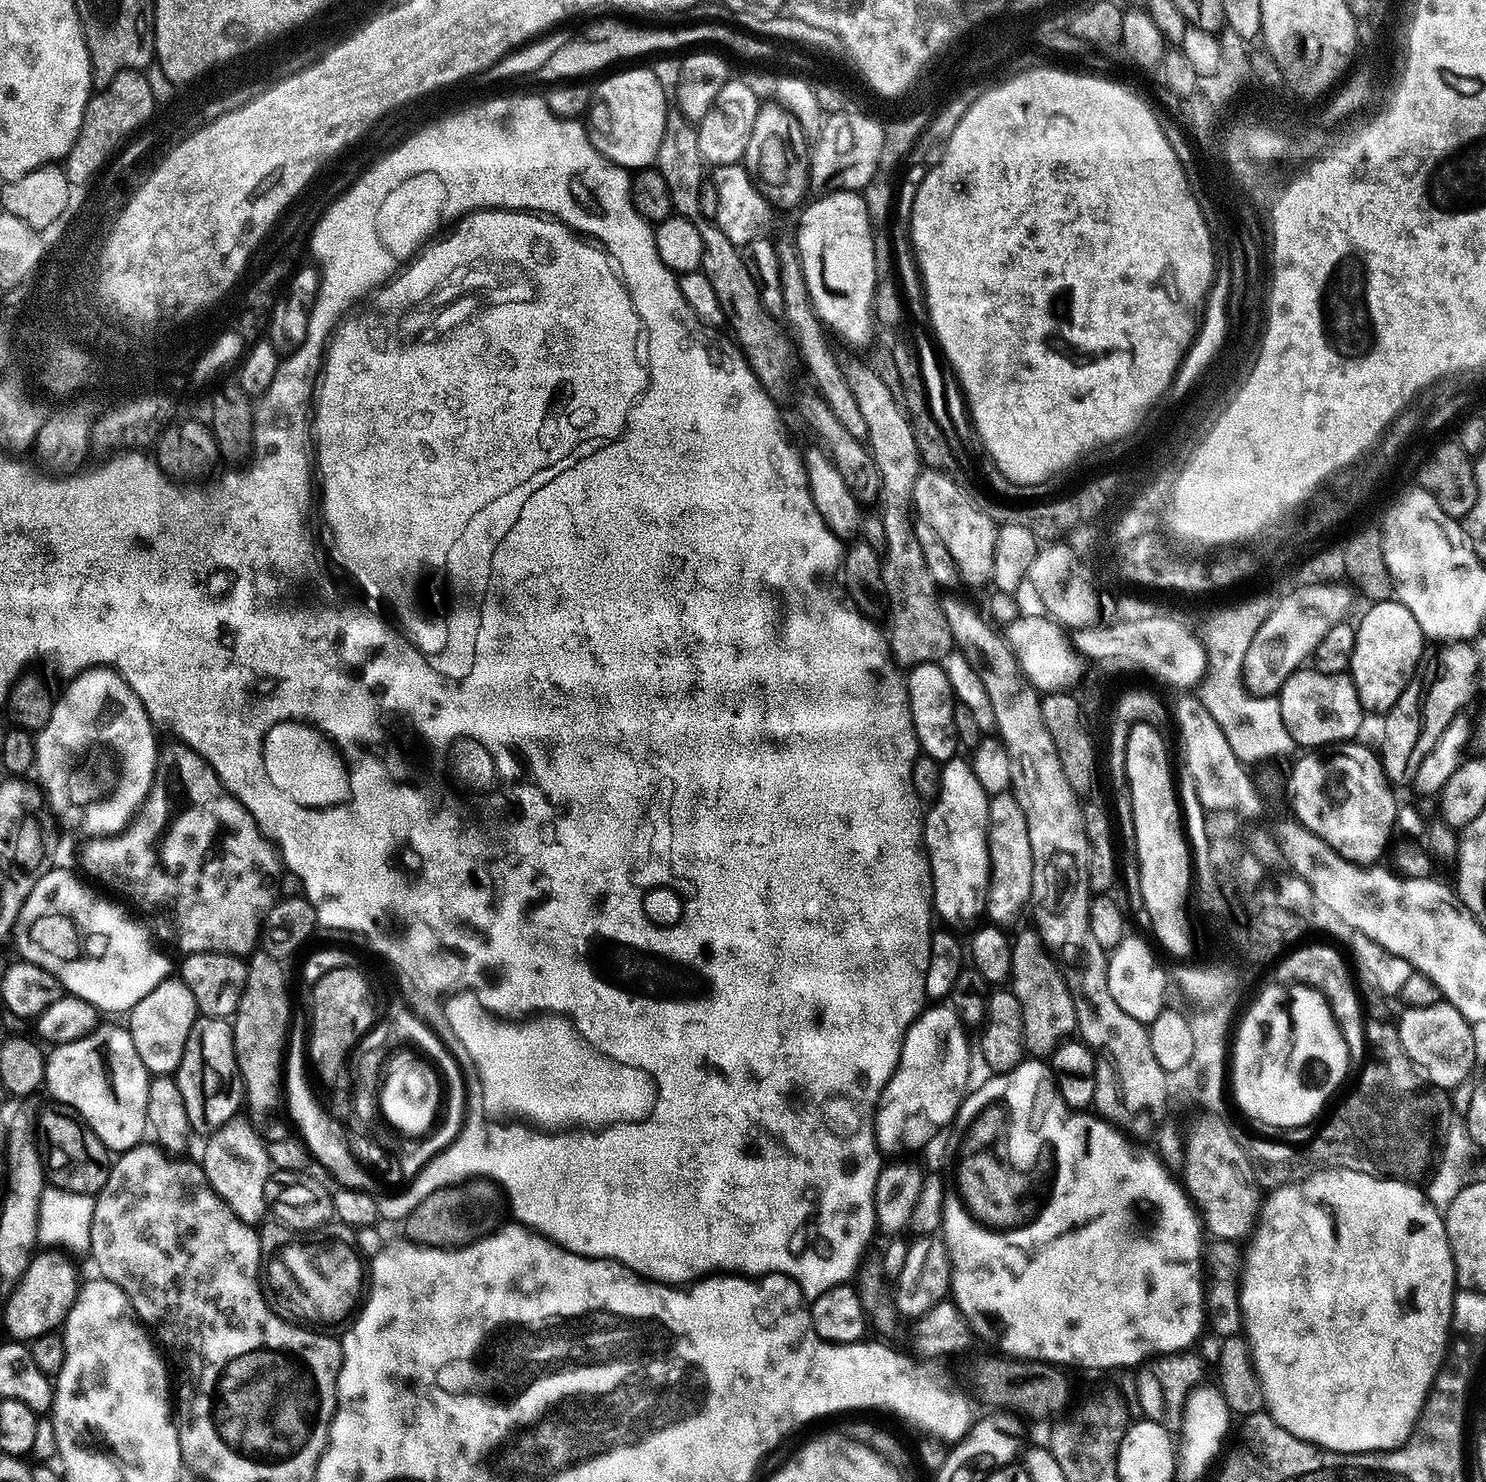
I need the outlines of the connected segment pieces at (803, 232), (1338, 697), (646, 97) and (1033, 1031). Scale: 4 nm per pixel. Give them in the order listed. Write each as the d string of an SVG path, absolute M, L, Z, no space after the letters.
M859 191L826 192L815 199L813 204L803 205L794 241L812 306L818 317L850 343L864 344L874 336L876 282L874 238L871 237L866 202Z
M1301 666L1294 674L1290 674L1290 678L1286 678L1280 687L1278 699L1282 720L1293 745L1301 744L1304 750L1340 746L1359 737L1356 735L1360 732L1360 723L1366 719L1358 690L1348 672L1322 672L1315 666Z
M625 67L616 74L616 80L608 80L604 88L600 88L600 97L592 100L592 107L586 113L586 127L592 144L606 158L629 170L639 170L655 165L658 146L662 146L662 138L669 131L668 108L670 112L670 96L664 93L664 84L648 68Z
M1035 930L1022 932L1012 940L1010 991L1021 1004L1025 1053L1032 1058L1051 1057L1076 1032L1076 1011L1059 965Z

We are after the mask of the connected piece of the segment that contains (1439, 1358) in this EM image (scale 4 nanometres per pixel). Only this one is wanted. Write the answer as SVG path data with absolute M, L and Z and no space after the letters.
M1331 1166L1321 1167L1320 1172L1312 1172L1305 1178L1301 1184L1297 1182L1285 1182L1278 1188L1271 1189L1267 1193L1268 1196L1263 1197L1262 1203L1258 1208L1258 1219L1255 1221L1254 1227L1251 1229L1250 1235L1247 1237L1248 1249L1242 1252L1242 1267L1240 1272L1240 1280L1238 1279L1238 1305L1240 1309L1240 1323L1242 1325L1243 1339L1248 1341L1248 1354L1252 1360L1252 1369L1256 1372L1256 1381L1260 1386L1260 1399L1263 1407L1266 1409L1273 1422L1282 1428L1284 1432L1290 1433L1292 1436L1317 1444L1319 1448L1329 1448L1331 1452L1390 1452L1393 1448L1398 1448L1408 1440L1408 1435L1414 1430L1417 1418L1424 1409L1424 1403L1429 1392L1432 1391L1432 1383L1436 1381L1436 1373L1441 1371L1440 1364L1446 1360L1446 1353L1449 1351L1448 1332L1452 1325L1452 1297L1458 1291L1456 1282L1456 1267L1452 1262L1452 1251L1450 1250L1450 1242L1446 1238L1446 1228L1444 1226L1444 1218L1442 1212L1434 1207L1425 1189L1417 1186L1412 1182L1402 1180L1389 1180L1382 1176L1371 1176L1365 1172L1358 1170L1350 1170L1349 1168L1333 1168Z

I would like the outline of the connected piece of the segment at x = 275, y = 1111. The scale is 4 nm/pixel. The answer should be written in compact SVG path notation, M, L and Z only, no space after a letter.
M263 950L251 953L247 961L248 973L246 974L246 986L242 998L238 1002L238 1010L231 1017L232 1037L234 1038L234 1054L238 1062L240 1077L244 1083L244 1099L246 1101L247 1119L252 1121L256 1132L268 1144L279 1142L290 1134L290 1124L286 1119L286 1097L284 1086L284 1062L288 1046L288 1033L293 1023L292 1004L288 1001L288 976L284 973L285 965Z

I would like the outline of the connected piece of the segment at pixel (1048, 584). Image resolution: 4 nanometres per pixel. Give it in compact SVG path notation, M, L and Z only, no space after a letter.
M1064 543L1043 547L1030 566L1028 575L1035 580L1031 591L1045 608L1041 609L1065 629L1079 630L1093 627L1099 621L1096 619L1100 616L1102 605L1100 597L1092 593L1091 585L1088 585L1084 568L1076 562L1072 553L1068 552L1070 547Z

